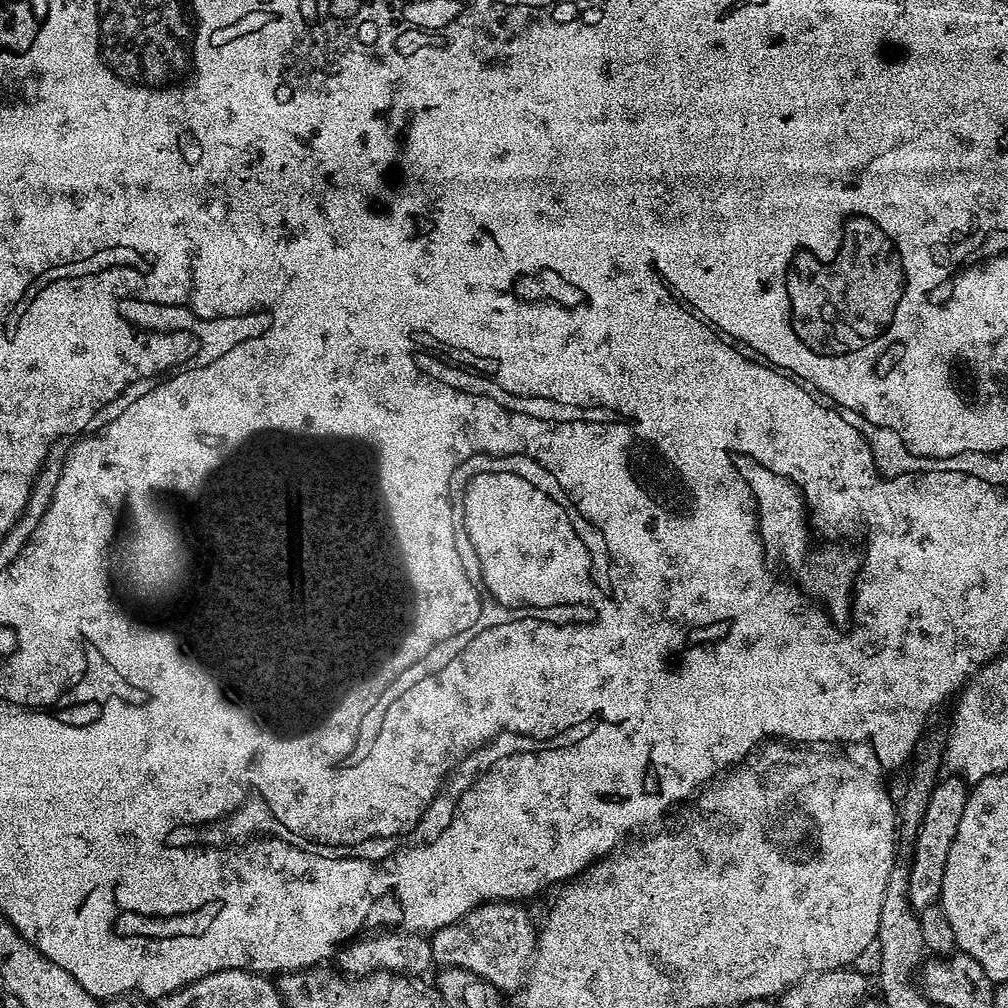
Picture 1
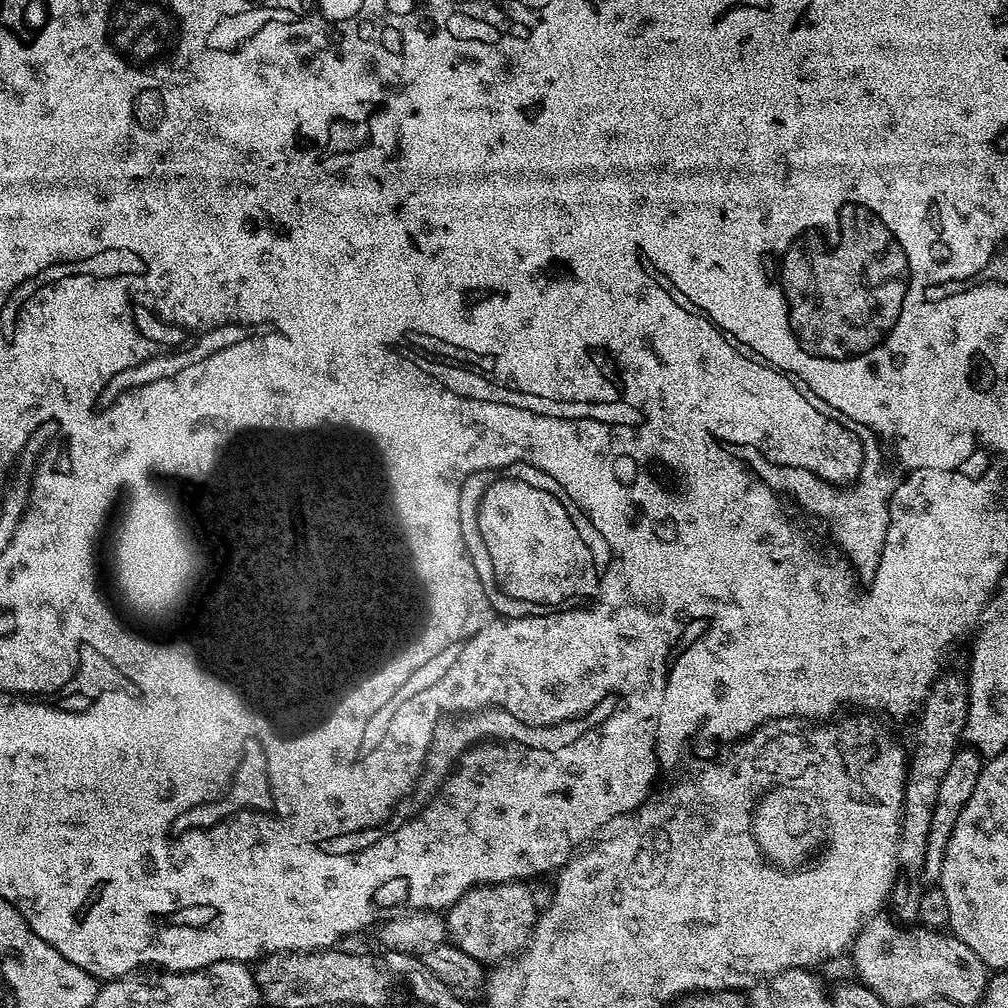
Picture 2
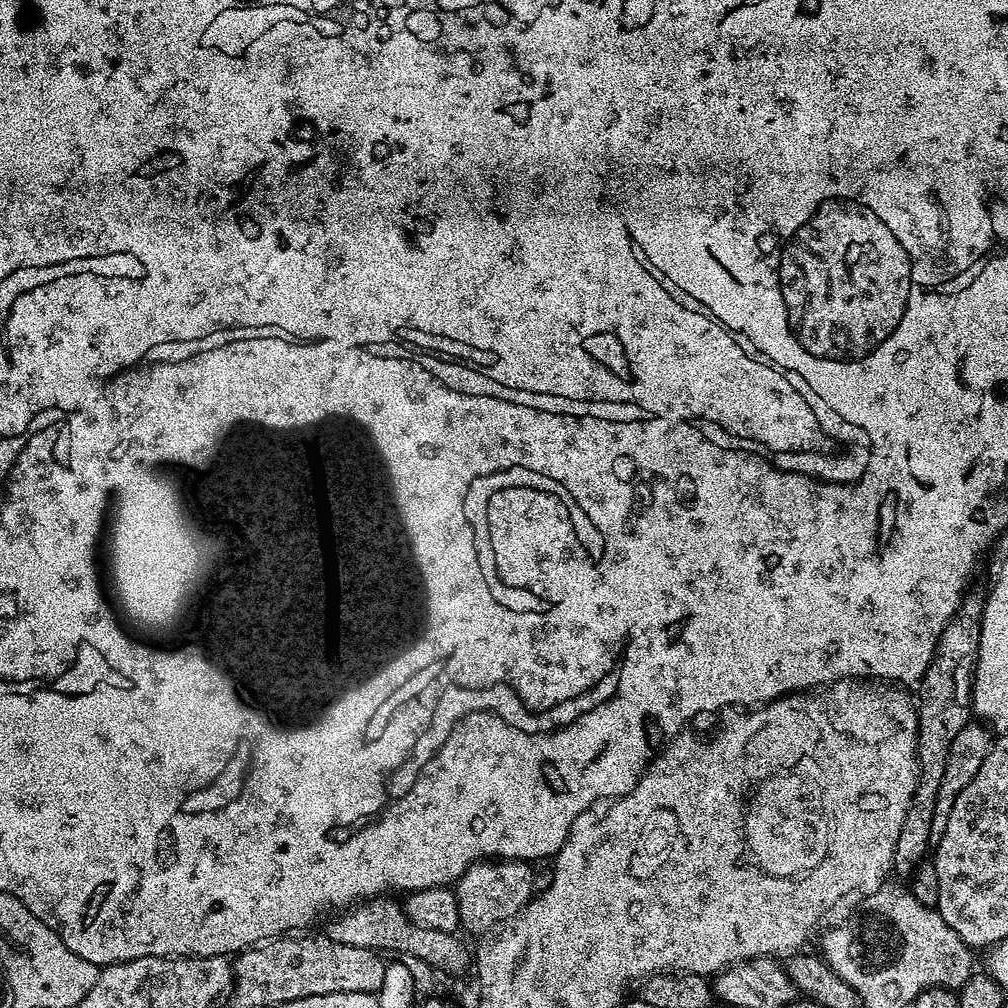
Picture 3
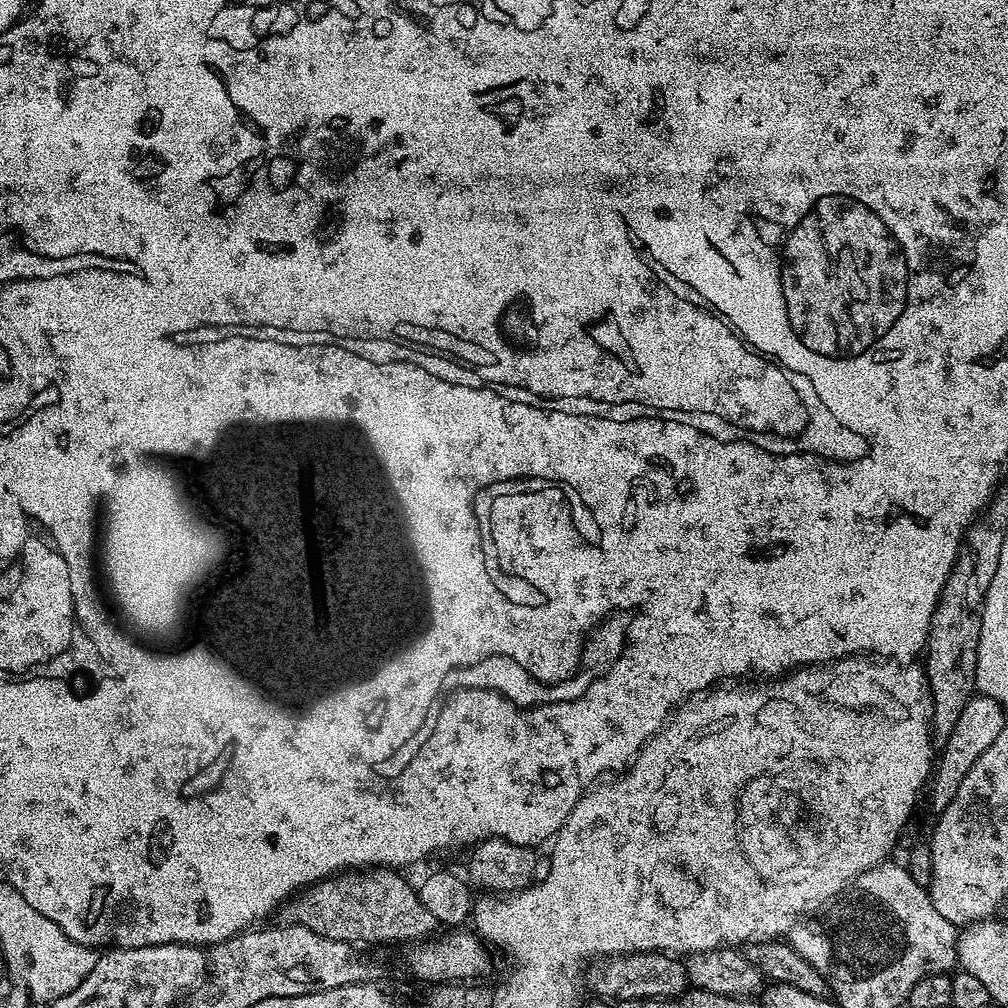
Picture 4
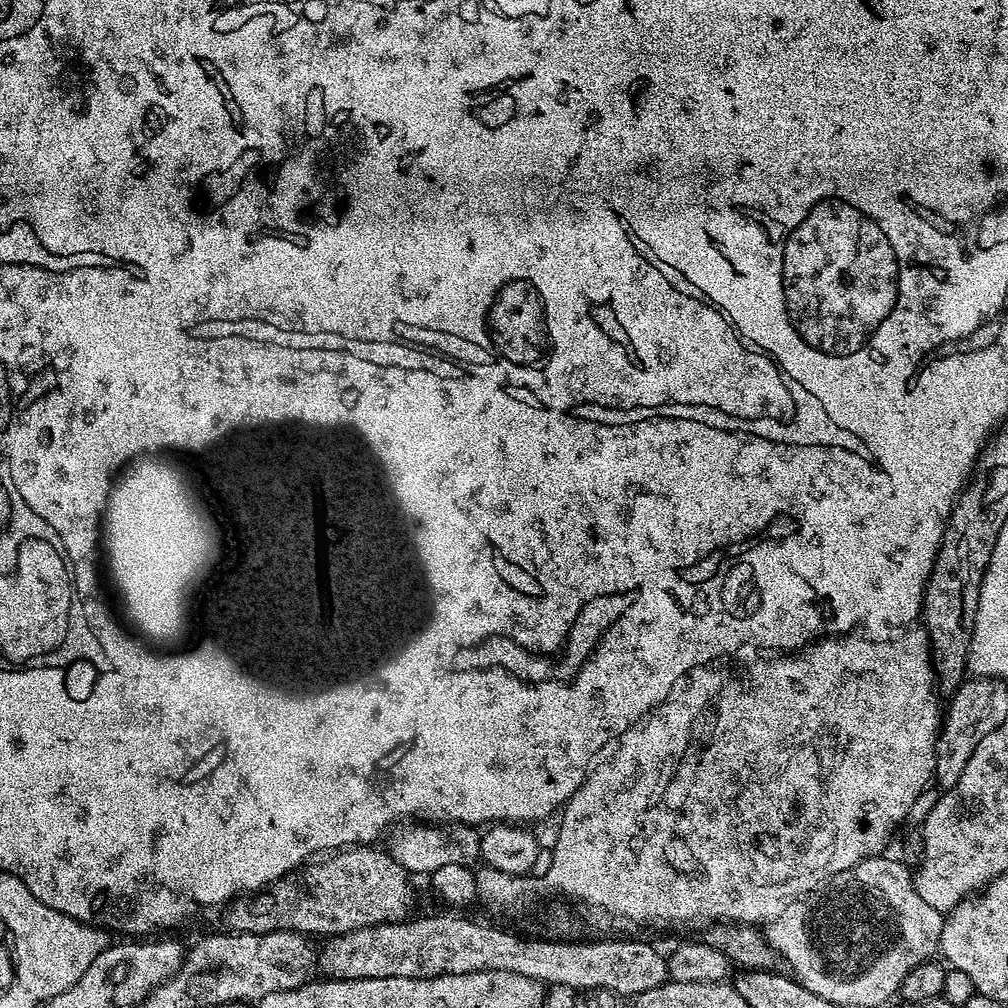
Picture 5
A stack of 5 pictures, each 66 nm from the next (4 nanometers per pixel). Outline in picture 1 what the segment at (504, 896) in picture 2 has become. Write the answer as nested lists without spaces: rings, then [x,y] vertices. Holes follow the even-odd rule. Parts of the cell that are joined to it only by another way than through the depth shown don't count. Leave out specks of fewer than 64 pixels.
[[[493,900],[491,904],[479,904],[474,910],[467,912],[458,922],[450,926],[442,926],[431,933],[432,958],[437,965],[450,968],[461,968],[473,972],[478,978],[490,982],[504,994],[512,994],[523,985],[532,957],[536,954],[537,925],[532,925],[523,903],[511,900]]]

